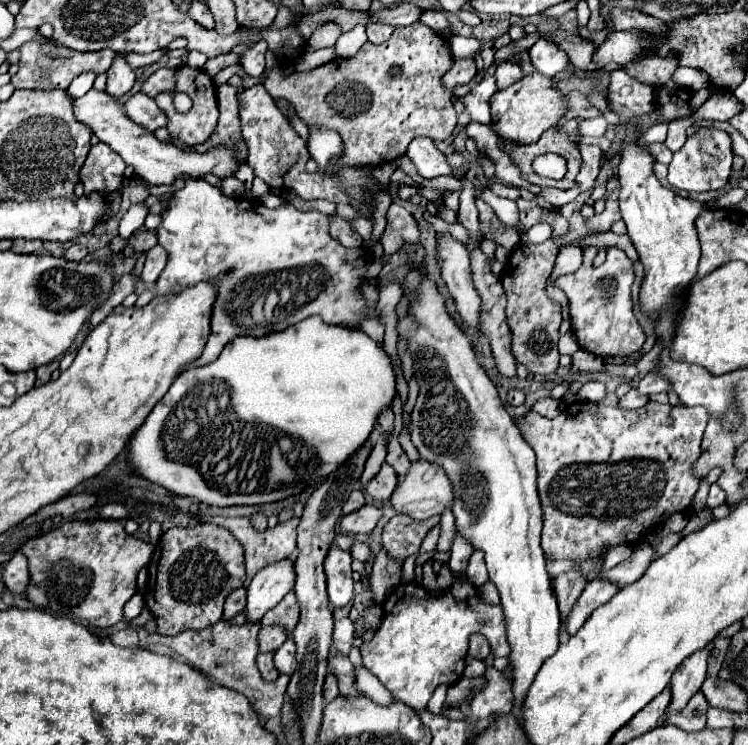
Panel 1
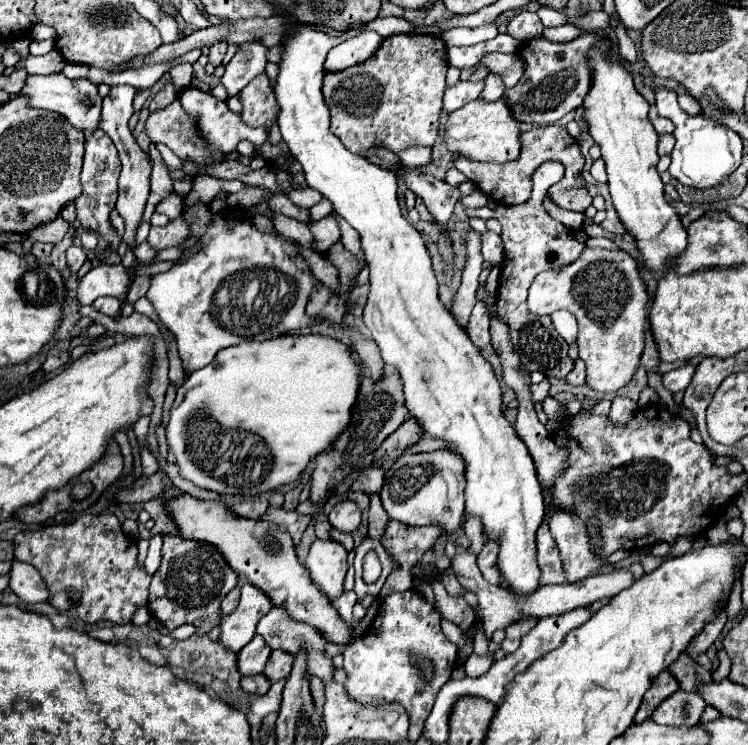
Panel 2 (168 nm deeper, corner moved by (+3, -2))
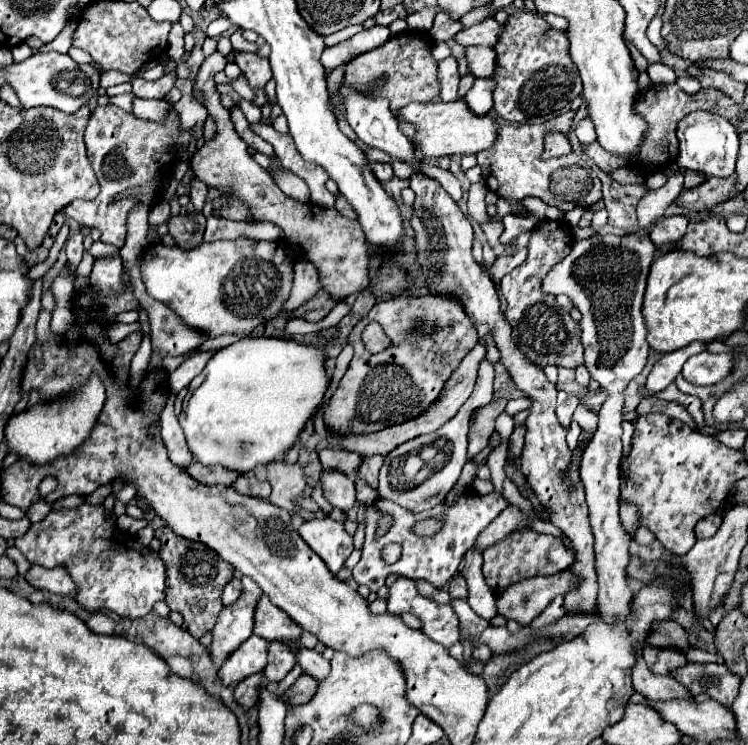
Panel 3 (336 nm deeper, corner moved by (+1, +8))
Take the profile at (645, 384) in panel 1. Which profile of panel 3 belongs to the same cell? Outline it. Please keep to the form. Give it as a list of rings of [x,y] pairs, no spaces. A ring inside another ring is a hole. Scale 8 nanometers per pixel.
[[[700,352],[686,360],[682,368],[682,376],[690,384],[706,386],[724,380],[730,374],[730,370],[732,370],[732,354]]]

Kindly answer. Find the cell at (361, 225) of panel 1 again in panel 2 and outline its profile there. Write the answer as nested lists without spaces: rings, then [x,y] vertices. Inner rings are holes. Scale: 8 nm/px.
[[[328,215],[310,226],[313,234],[312,249],[319,253],[325,253],[332,244],[341,239],[341,232],[338,222],[332,215]]]

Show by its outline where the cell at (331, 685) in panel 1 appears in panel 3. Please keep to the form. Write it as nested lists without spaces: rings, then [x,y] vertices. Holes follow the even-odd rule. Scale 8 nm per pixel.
[[[300,674],[300,678],[288,688],[286,696],[292,704],[304,704],[312,698],[312,694],[316,694],[316,686],[318,682],[310,674]]]

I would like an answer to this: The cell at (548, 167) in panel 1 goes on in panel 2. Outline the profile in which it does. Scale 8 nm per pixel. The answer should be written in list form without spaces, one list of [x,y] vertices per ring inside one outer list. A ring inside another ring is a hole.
[[[558,162],[542,164],[542,168],[538,168],[538,172],[534,172],[532,200],[528,200],[526,204],[498,206],[496,210],[487,206],[477,209],[465,207],[469,217],[475,216],[485,220],[485,216],[491,216],[500,220],[502,225],[504,266],[502,266],[500,288],[498,288],[498,316],[510,328],[512,348],[520,356],[520,366],[526,372],[542,372],[544,376],[556,376],[556,378],[564,378],[574,368],[574,360],[568,356],[568,344],[552,326],[550,316],[532,314],[526,306],[526,296],[528,296],[528,288],[538,272],[552,268],[552,264],[570,264],[584,250],[584,244],[576,240],[574,230],[566,228],[558,220],[550,218],[550,214],[542,206],[548,188],[562,178],[562,172],[564,172],[564,168]]]

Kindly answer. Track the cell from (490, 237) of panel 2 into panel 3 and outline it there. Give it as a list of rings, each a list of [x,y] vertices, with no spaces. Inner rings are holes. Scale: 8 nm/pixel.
[[[482,182],[472,184],[468,190],[468,214],[478,222],[490,222],[490,216],[486,212],[486,204],[484,204],[484,196],[486,196],[486,186]]]

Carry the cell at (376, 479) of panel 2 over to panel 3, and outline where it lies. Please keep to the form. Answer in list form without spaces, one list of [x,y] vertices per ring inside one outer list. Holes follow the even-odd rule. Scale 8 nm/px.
[[[324,448],[318,456],[324,468],[332,468],[348,476],[356,476],[356,470],[360,468],[360,462],[362,462],[360,454],[348,452],[344,448]]]

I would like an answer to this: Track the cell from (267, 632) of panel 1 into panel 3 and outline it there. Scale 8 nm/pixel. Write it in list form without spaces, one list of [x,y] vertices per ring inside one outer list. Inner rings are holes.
[[[252,634],[220,666],[220,672],[218,674],[220,674],[222,684],[234,686],[240,680],[244,680],[246,676],[252,676],[256,672],[262,672],[264,666],[266,666],[266,654],[268,654],[268,640]]]

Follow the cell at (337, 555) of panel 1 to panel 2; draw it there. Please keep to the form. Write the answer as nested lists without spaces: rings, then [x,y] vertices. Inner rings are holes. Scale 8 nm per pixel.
[[[314,540],[308,556],[306,556],[306,568],[312,574],[312,580],[318,584],[318,588],[330,598],[338,598],[344,588],[344,576],[348,570],[348,552],[342,544],[334,540]]]

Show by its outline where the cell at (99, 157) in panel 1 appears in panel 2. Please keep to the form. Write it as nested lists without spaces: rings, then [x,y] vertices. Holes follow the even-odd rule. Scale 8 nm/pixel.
[[[94,130],[86,140],[86,154],[84,154],[84,166],[82,166],[84,192],[80,198],[74,200],[76,220],[82,224],[82,228],[102,234],[108,240],[110,250],[118,250],[122,242],[110,222],[110,212],[114,210],[116,196],[118,196],[118,172],[120,172],[120,160],[112,140],[102,130]]]

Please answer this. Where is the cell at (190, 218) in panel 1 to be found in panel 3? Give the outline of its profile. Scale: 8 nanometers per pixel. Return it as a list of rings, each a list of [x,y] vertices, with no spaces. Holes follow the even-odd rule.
[[[240,236],[236,240],[202,242],[192,250],[168,248],[162,243],[149,246],[142,254],[142,280],[146,292],[166,304],[174,314],[190,328],[202,332],[206,338],[218,338],[224,334],[246,336],[254,332],[260,324],[274,320],[290,296],[294,282],[294,262],[288,256],[288,246],[278,242],[262,242]]]

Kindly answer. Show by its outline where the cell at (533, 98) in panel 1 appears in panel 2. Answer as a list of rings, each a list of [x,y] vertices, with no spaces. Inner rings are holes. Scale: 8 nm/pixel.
[[[474,100],[460,110],[452,112],[444,126],[444,144],[446,150],[454,156],[464,156],[468,160],[478,162],[510,162],[516,160],[520,152],[520,130],[518,122],[510,116],[510,108],[506,108],[504,100],[496,100],[492,104],[486,104],[484,100]]]

